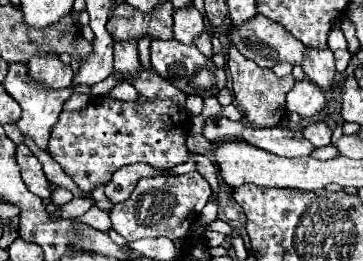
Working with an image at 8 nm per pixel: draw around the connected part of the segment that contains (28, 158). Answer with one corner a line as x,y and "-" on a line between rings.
25,143
17,145
17,163
21,167
21,177
27,185
27,189
43,199
49,197
49,181
41,169
41,163
37,161
37,157
29,151
29,147

